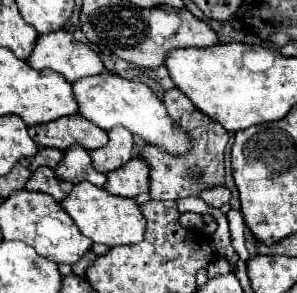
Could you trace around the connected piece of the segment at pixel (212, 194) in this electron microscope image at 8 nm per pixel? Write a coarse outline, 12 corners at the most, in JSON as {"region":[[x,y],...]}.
{"region":[[212,187],[200,193],[210,207],[220,209],[230,201],[226,187]]}

